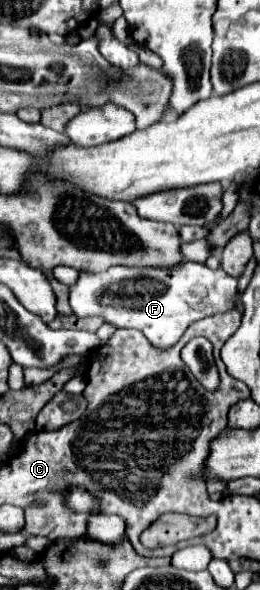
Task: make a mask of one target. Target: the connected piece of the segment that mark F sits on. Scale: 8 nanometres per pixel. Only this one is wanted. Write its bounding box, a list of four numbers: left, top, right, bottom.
[70,262,238,350]

